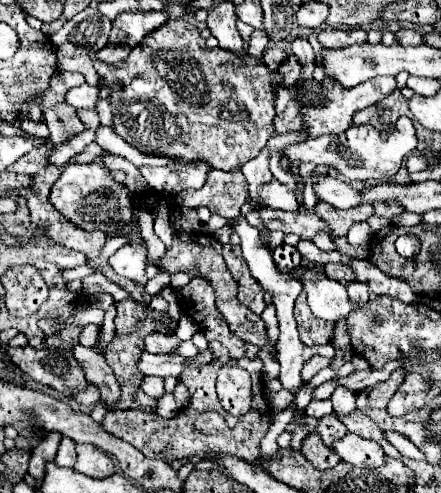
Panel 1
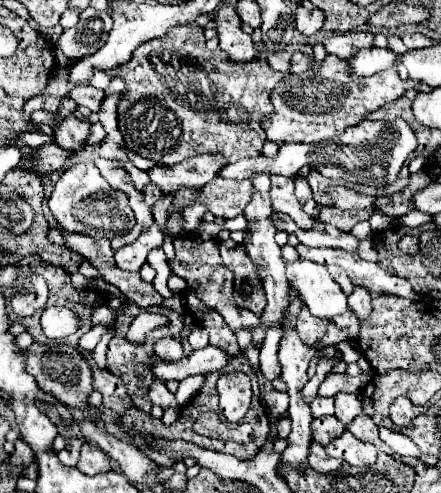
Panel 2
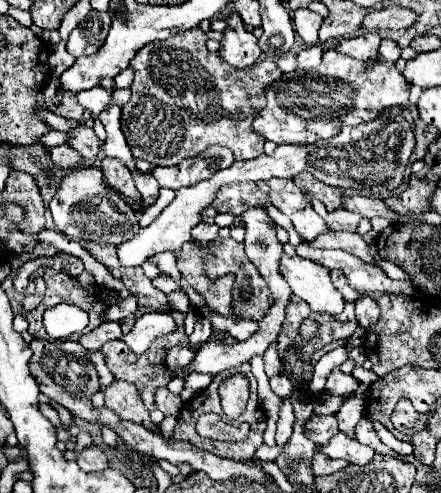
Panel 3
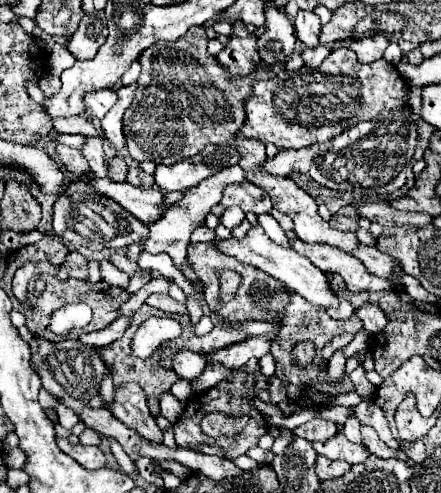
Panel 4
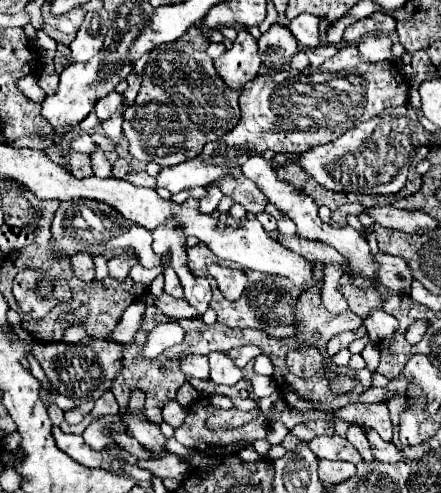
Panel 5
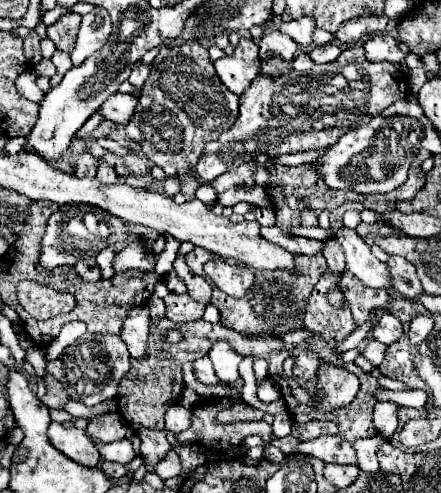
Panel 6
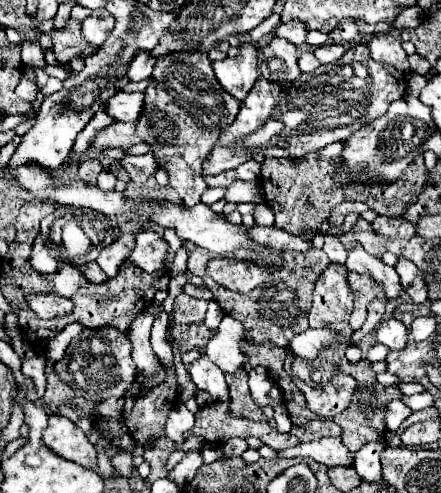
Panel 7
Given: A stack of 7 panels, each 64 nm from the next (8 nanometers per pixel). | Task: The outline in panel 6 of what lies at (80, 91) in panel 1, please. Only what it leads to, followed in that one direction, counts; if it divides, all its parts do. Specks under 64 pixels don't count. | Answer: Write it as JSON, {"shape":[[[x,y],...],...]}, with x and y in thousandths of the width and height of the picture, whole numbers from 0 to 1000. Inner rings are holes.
{"shape":[[[254,191],[227,219],[227,231],[236,235],[236,243],[249,243],[249,247],[268,247],[268,252],[281,252],[290,247],[290,239],[299,235],[308,219],[308,199],[295,195],[295,191]]]}

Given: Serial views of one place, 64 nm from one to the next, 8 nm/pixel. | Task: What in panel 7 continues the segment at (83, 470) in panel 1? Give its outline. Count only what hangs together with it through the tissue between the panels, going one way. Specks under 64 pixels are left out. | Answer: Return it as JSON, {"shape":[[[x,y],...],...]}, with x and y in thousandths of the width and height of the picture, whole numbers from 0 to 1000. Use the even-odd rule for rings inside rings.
{"shape":[[[113,844],[95,892],[113,913],[159,937],[172,937],[190,949],[218,945],[222,913],[200,897],[195,880],[145,844]]]}

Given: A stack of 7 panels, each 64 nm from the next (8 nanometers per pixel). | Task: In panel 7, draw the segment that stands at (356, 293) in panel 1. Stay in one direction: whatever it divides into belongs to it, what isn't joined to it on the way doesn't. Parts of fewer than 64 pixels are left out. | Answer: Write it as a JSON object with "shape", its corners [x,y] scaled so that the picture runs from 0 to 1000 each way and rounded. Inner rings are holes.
{"shape":[[[898,645],[866,649],[857,657],[857,669],[853,669],[853,690],[889,710],[912,710],[921,702],[921,690],[925,690],[921,661]]]}

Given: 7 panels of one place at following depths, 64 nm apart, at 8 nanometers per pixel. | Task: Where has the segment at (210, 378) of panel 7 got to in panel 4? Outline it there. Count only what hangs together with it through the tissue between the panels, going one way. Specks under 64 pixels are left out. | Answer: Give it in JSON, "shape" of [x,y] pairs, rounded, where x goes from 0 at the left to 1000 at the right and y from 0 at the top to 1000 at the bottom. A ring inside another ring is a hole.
{"shape":[[[404,710],[395,718],[390,746],[417,771],[440,771],[463,751],[463,742],[467,742],[467,730],[458,718],[444,718],[431,710]]]}

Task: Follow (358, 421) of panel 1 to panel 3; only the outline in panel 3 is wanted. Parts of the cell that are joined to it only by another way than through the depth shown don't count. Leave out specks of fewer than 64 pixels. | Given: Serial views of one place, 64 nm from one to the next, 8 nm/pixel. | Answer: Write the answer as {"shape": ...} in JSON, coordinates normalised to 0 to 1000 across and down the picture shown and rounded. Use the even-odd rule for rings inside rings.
{"shape":[[[830,844],[816,852],[816,860],[807,860],[807,892],[821,897],[821,901],[830,901],[830,905],[839,905],[839,909],[848,909],[857,921],[902,925],[893,913],[884,913],[875,901],[862,897],[862,888],[857,888],[857,880],[853,880],[844,856],[839,856]]]}

